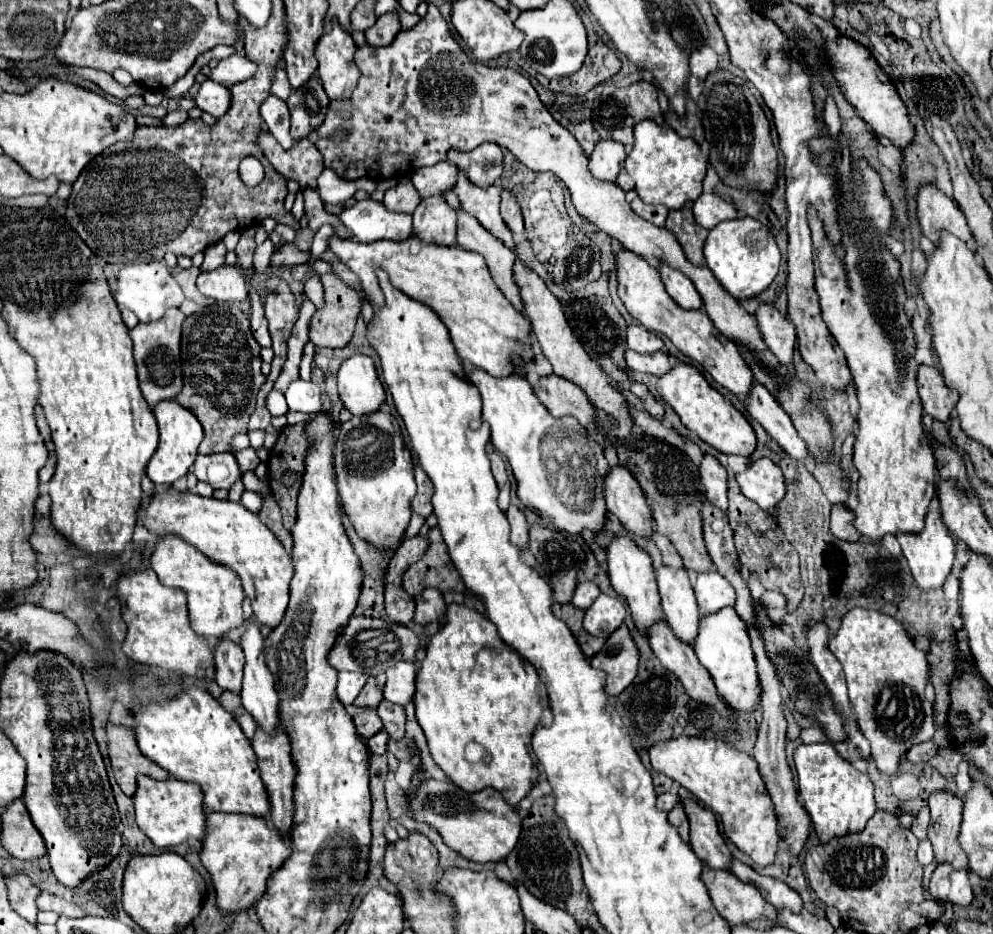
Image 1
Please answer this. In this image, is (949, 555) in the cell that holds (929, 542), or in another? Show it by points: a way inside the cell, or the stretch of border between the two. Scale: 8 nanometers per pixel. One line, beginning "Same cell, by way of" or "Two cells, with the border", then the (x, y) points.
Same cell, by way of (940, 545)

